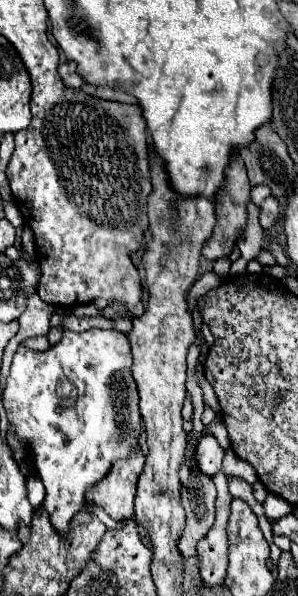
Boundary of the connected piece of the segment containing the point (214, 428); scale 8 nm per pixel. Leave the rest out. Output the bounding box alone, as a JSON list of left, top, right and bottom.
[195,416,231,450]

